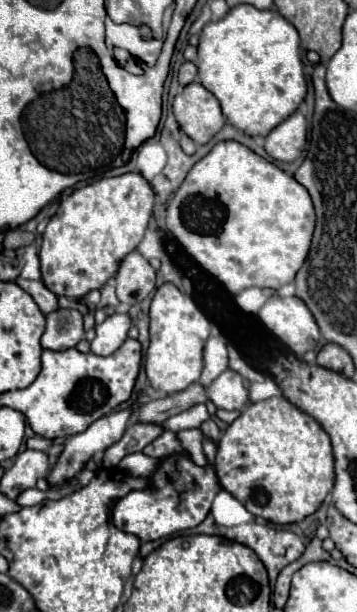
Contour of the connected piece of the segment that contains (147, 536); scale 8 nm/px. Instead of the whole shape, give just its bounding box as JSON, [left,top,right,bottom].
[113,453,223,541]

